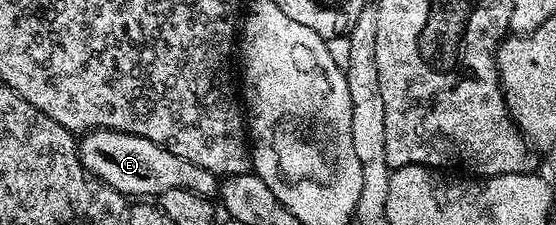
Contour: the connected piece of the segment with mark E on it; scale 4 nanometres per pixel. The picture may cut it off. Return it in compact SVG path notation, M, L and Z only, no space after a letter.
M111 129L89 130L78 141L78 157L92 176L130 199L150 199L153 193L155 196L173 189L187 189L201 197L213 198L220 189L219 178L212 171L196 167L196 163L172 155L172 151L162 145L131 133L117 133Z

